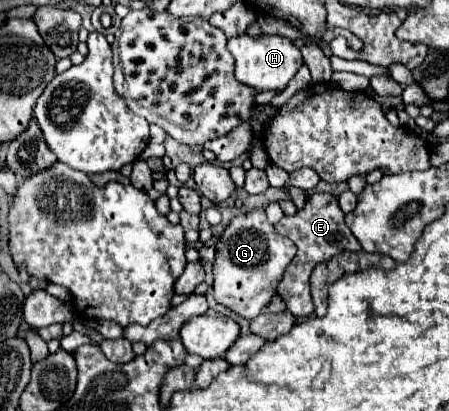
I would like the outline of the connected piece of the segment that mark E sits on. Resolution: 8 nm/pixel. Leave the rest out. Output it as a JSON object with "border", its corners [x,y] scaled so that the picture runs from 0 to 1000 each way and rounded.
{"border":[[[735,470],[690,474],[690,484],[682,489],[682,499],[673,509],[664,509],[655,523],[633,523],[610,552],[624,572],[646,577],[655,586],[655,596],[664,601],[659,625],[637,650],[637,664],[619,693],[619,718],[637,732],[641,757],[650,766],[686,771],[699,762],[699,737],[695,737],[690,693],[686,693],[699,645],[731,635],[735,625],[762,616],[762,611],[802,611],[806,601],[802,601],[797,582],[784,572],[784,562],[775,557],[775,547],[766,543],[766,518],[753,504],[753,484]]]}

